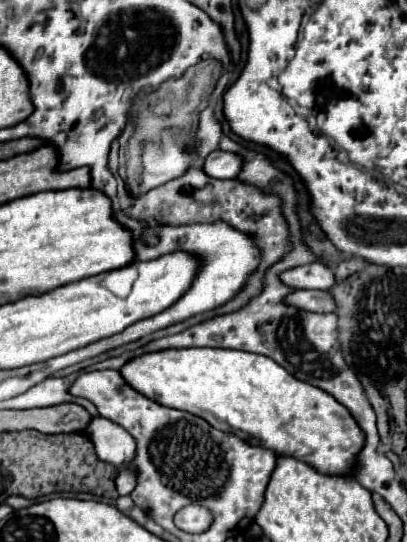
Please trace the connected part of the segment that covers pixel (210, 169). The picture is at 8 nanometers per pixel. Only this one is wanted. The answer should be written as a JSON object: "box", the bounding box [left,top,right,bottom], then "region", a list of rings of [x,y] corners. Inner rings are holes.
{"box":[202,149,244,179],"region":[[[216,149],[210,153],[210,157],[206,157],[202,167],[206,175],[226,179],[226,177],[238,177],[242,171],[242,165],[244,165],[244,159],[240,155]]]}

